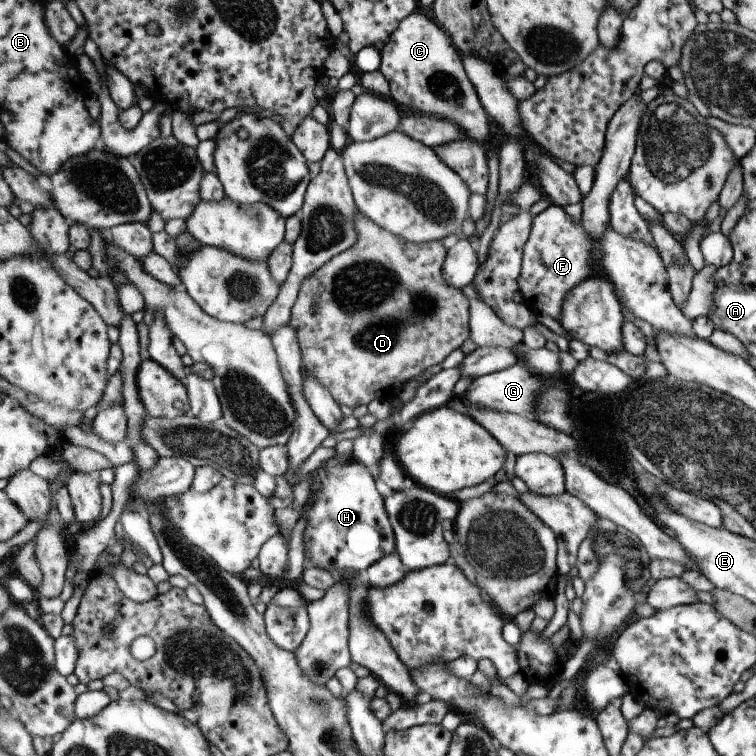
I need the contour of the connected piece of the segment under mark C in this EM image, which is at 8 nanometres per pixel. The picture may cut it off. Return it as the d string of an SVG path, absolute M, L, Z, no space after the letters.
M415 11L408 16L382 50L381 72L389 80L393 99L402 110L429 112L457 124L466 136L482 145L489 138L489 113L469 80L461 52L434 18Z

